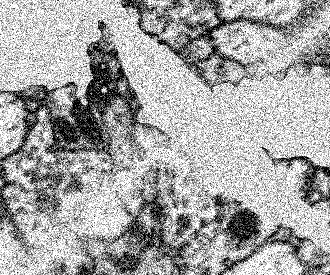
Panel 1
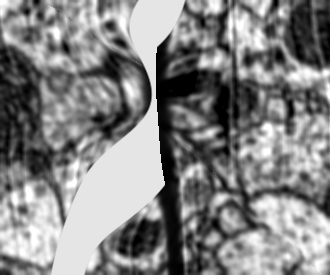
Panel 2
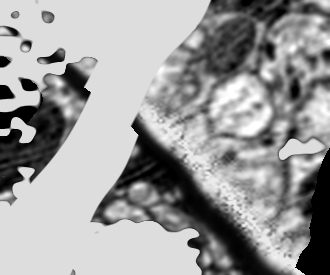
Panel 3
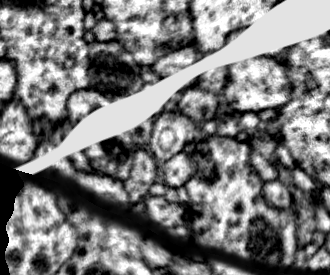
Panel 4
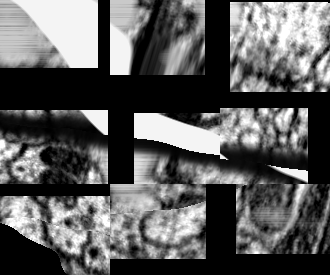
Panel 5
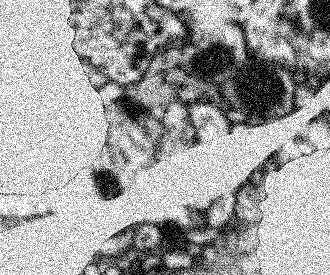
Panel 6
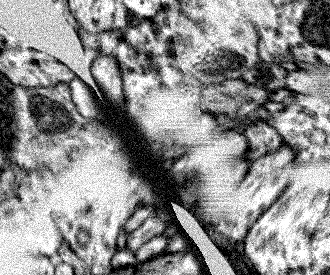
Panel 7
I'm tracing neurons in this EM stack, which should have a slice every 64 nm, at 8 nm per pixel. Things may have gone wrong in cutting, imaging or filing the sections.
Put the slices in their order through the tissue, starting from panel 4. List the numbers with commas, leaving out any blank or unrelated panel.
4, 6, 2, 1, 7, 5, 3

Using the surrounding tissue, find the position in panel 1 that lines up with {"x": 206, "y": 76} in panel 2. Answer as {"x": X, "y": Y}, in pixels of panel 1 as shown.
{"x": 79, "y": 115}

